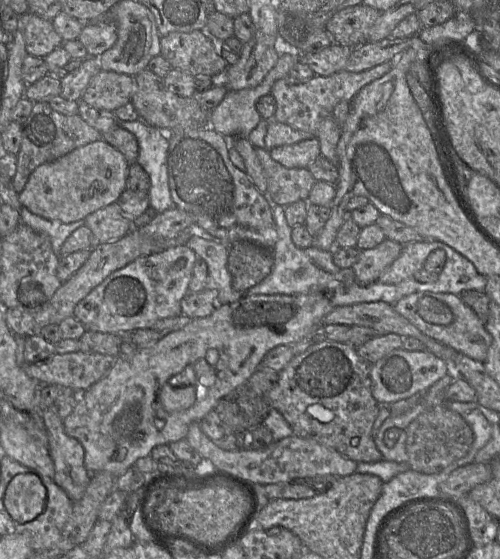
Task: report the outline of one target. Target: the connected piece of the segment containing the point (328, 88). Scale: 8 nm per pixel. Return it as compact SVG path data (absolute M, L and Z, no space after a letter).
M386 62L360 72L341 71L330 76L314 76L307 82L290 77L277 80L270 92L276 101L274 119L294 129L315 135L321 120L332 115L339 102L352 101L363 87L389 73L393 66L391 62Z

